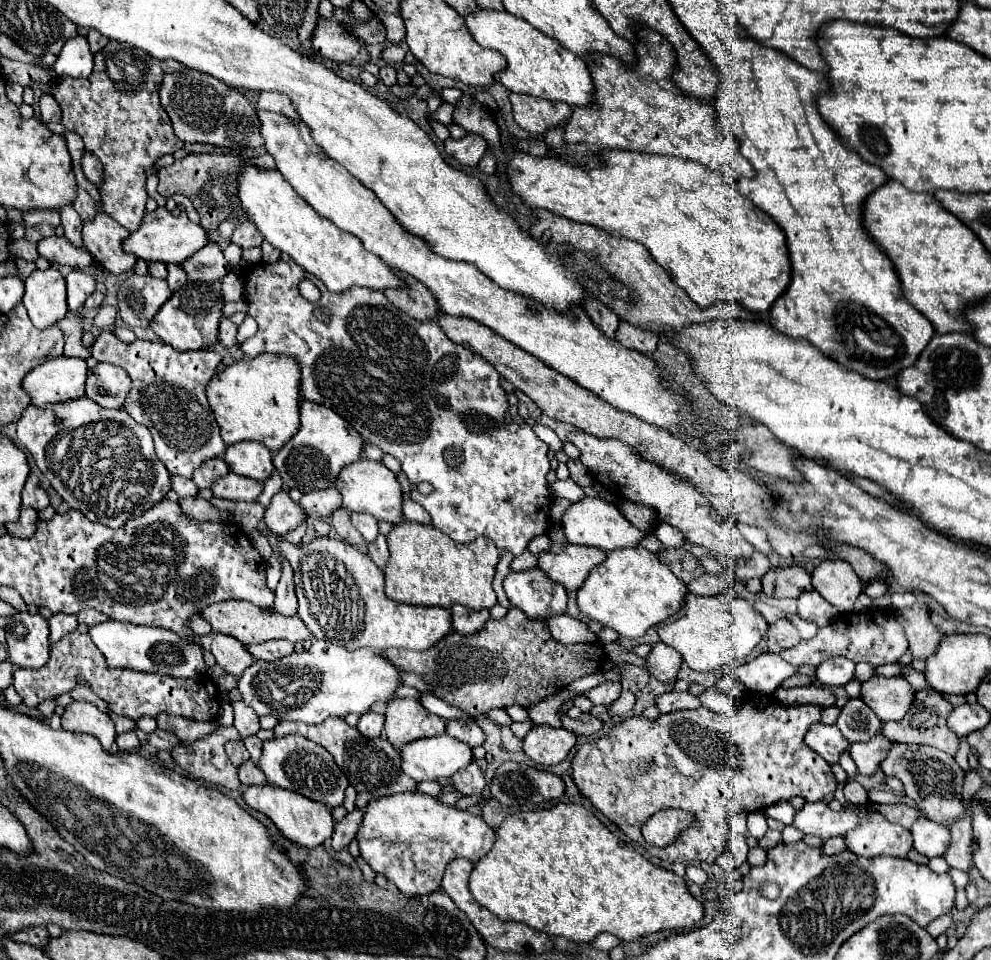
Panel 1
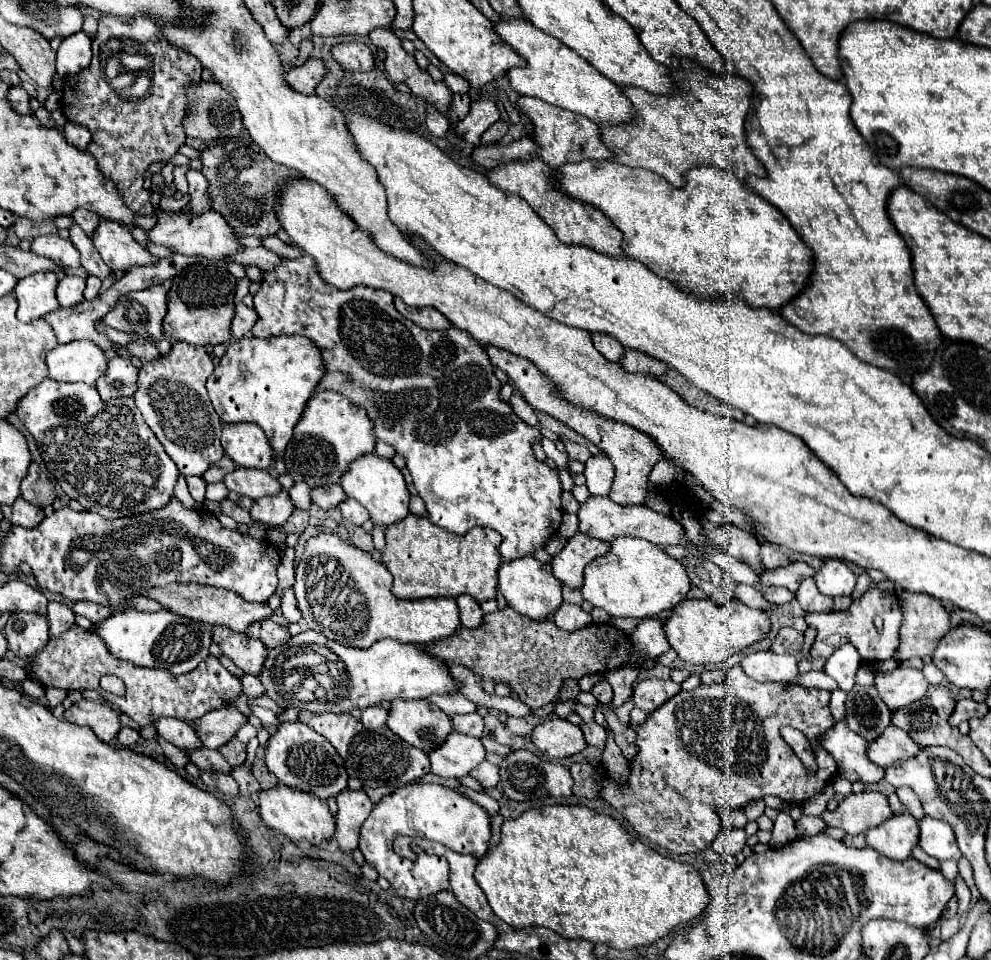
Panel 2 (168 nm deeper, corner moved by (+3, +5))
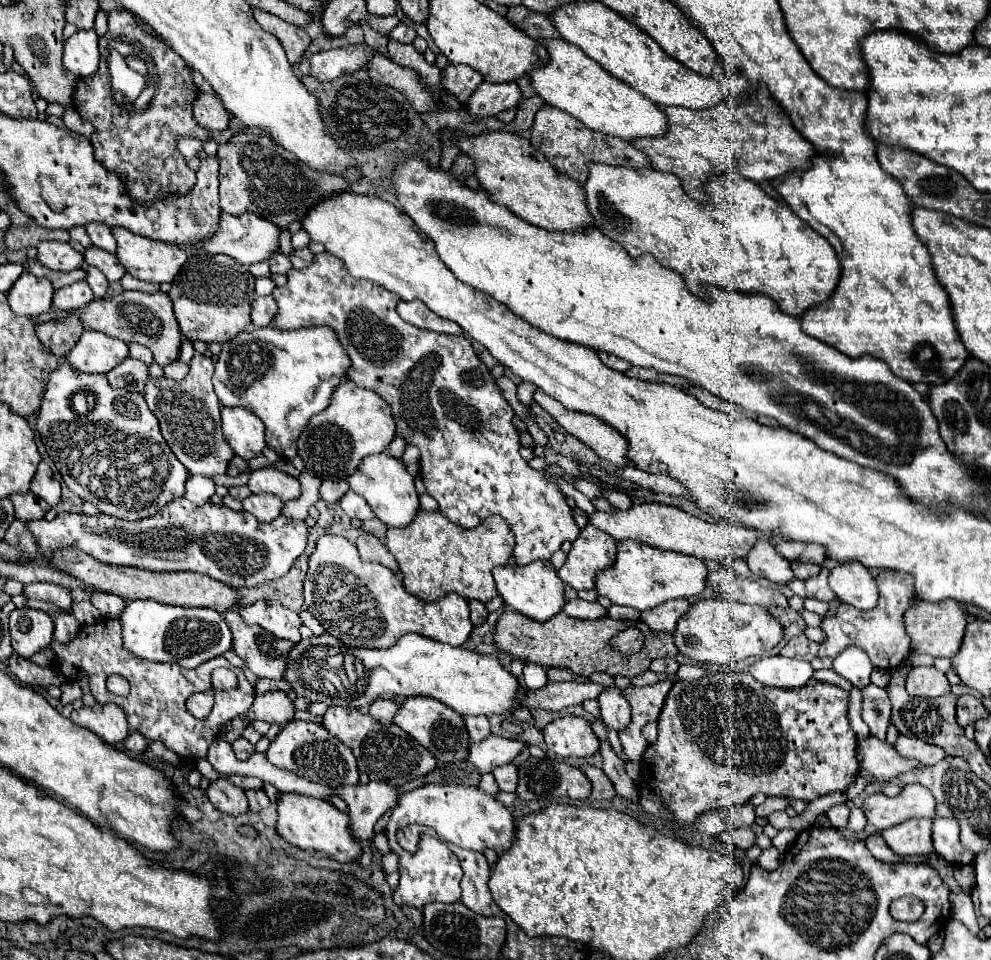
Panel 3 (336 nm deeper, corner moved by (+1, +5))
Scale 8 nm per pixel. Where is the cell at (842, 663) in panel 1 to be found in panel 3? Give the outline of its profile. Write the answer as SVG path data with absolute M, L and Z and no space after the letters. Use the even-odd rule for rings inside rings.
M846 648L846 652L842 652L842 656L834 658L834 672L844 676L846 680L850 680L852 686L856 686L856 688L864 688L870 684L872 670L874 670L874 666L872 666L870 658L860 648Z

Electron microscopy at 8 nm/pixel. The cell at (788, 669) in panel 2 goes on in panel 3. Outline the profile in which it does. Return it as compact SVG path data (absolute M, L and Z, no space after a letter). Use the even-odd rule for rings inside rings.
M784 656L760 658L750 666L750 674L772 688L802 688L814 674L814 668L806 660L794 660Z

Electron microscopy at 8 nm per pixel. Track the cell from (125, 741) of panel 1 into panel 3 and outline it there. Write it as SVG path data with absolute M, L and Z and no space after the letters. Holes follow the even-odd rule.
M132 732L132 734L126 738L126 748L128 748L130 752L140 754L140 752L144 752L144 750L148 748L148 740L146 740L142 734Z

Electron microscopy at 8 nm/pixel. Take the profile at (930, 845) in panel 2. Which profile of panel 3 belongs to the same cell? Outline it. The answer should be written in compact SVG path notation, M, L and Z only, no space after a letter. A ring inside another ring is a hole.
M938 818L934 820L934 850L950 864L972 864L974 854L966 850L960 842L960 826L954 818Z

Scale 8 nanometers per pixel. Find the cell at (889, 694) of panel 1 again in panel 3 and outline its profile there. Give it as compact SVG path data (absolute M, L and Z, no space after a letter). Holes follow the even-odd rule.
M920 666L920 668L912 668L910 670L908 680L906 680L906 690L912 696L928 698L928 696L948 694L950 692L950 684L948 684L946 674L936 670L934 666L930 666L930 668Z

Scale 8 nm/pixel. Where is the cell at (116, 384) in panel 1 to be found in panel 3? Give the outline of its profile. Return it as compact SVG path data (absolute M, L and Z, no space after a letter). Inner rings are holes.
M126 358L120 366L110 370L106 374L110 386L114 388L130 388L134 392L144 392L144 386L148 382L148 366L140 360Z

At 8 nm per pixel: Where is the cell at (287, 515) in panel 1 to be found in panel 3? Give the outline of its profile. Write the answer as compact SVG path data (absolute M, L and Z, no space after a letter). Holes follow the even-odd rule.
M250 494L248 498L242 500L242 506L246 512L254 514L260 522L270 522L280 516L282 512L282 500L274 494Z

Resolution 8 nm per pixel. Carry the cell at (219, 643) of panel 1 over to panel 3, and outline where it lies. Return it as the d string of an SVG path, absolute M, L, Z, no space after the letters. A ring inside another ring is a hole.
M236 610L224 612L224 620L234 636L234 652L258 678L280 680L286 672L288 654L294 642L282 640L258 626L248 626Z

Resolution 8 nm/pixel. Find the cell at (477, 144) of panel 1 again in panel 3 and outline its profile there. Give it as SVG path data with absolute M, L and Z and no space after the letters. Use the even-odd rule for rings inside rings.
M484 82L468 100L468 110L474 116L496 116L506 108L516 108L522 98L522 90L516 82Z

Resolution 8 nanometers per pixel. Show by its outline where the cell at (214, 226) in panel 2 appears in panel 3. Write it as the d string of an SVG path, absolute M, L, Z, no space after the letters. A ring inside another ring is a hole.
M224 212L218 232L214 234L212 240L206 240L206 244L202 244L202 246L210 254L228 254L242 264L254 264L254 262L270 260L270 256L280 250L278 236L280 236L280 228L270 220L264 220L260 216L254 216L254 214L230 216Z

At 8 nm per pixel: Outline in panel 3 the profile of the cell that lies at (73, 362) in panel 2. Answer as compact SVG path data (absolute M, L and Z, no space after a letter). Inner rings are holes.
M86 330L78 344L70 350L66 362L72 364L78 372L106 374L116 368L124 358L128 358L126 342L112 336L104 336L102 332Z

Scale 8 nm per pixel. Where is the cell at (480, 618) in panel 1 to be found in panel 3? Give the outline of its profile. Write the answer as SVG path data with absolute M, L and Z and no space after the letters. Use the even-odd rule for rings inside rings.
M470 600L468 606L470 606L470 618L472 618L472 622L476 626L482 626L486 622L486 616L488 616L486 606L482 602L478 602L478 600Z

